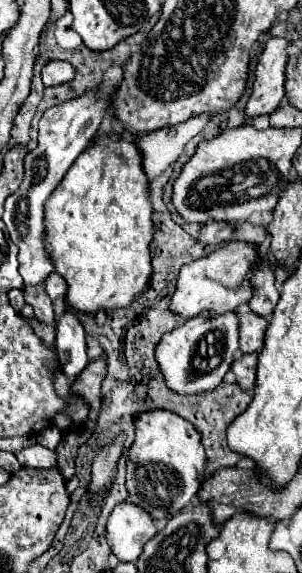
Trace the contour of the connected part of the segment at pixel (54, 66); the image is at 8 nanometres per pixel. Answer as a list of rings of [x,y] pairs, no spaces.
[[[48,61],[42,69],[42,81],[44,87],[56,87],[60,83],[68,83],[72,79],[74,71],[68,61]]]

